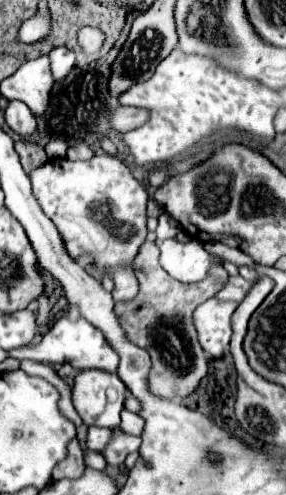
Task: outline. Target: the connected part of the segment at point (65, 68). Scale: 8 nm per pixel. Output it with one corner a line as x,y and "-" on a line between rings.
54,48
50,54
50,70
54,80
64,80
74,68
74,52
68,48

